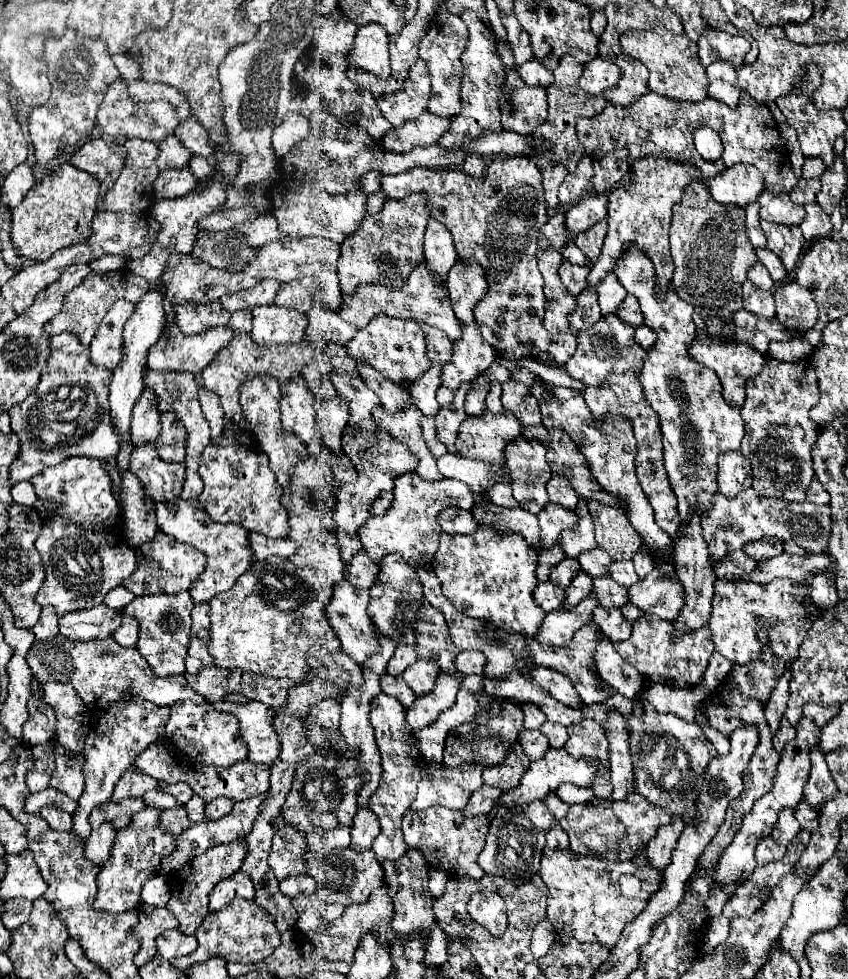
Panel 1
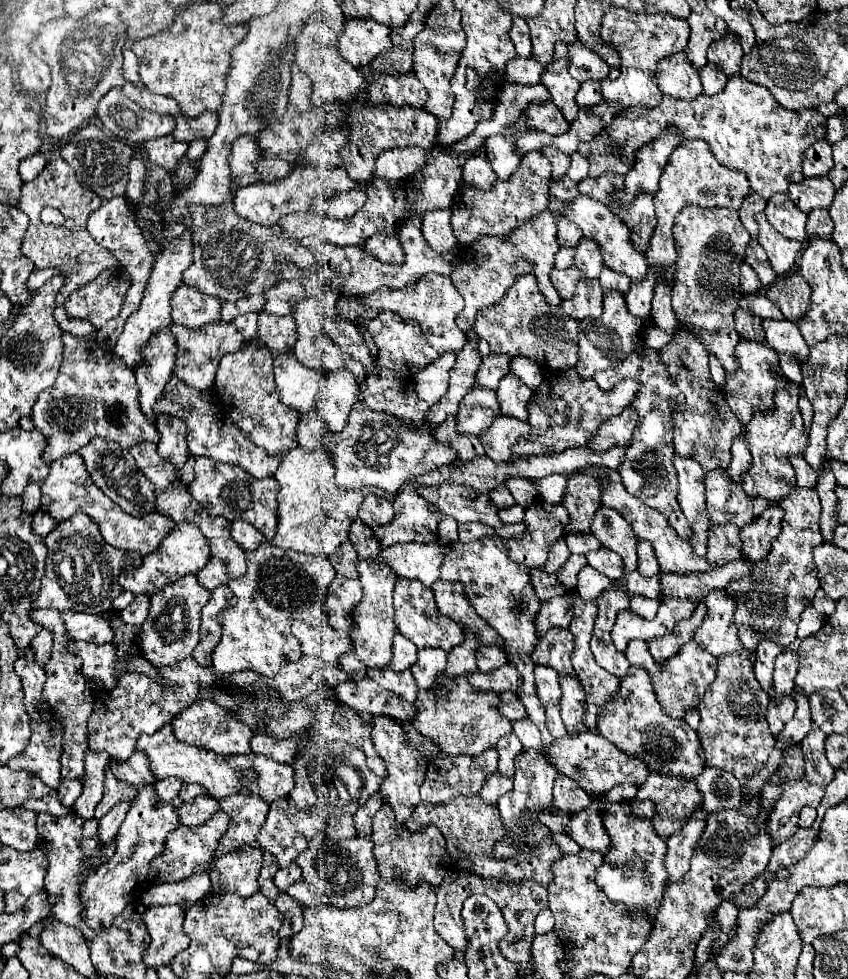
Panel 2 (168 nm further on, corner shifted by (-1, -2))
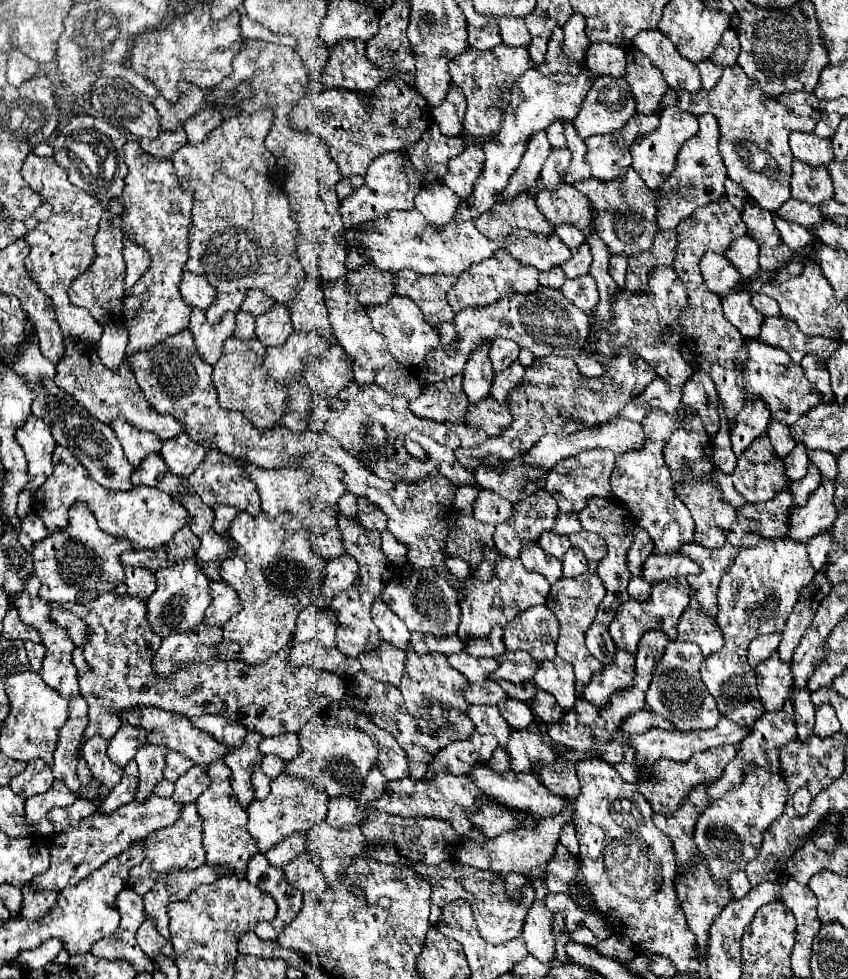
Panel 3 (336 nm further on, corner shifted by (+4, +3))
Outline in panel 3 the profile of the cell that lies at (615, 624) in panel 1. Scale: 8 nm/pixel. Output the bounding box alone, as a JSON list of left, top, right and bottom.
[609,577,689,653]

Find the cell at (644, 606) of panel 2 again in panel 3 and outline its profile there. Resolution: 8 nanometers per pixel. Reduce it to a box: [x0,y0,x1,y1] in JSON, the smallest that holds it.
[629,577,651,601]

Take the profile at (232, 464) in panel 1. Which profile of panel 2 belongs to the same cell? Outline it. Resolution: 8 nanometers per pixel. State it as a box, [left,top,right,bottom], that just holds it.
[188,456,278,540]

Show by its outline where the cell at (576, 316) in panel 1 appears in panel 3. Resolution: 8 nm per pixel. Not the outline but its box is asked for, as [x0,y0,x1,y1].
[561,275,599,313]

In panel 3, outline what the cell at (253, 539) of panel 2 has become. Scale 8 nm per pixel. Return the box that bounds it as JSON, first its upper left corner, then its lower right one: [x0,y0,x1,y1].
[213,503,237,535]

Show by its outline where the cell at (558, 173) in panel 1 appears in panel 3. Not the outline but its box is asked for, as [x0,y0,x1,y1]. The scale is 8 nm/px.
[547,121,567,149]

